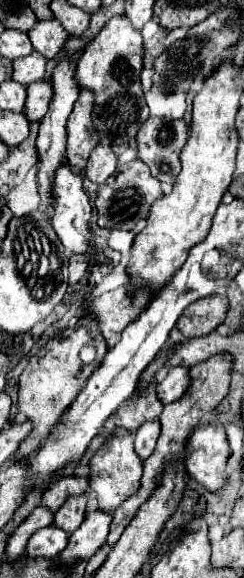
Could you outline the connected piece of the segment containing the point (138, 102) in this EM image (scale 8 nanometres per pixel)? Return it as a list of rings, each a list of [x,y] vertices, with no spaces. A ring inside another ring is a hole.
[[[126,16],[110,18],[104,28],[86,44],[76,70],[80,88],[90,88],[96,94],[94,128],[100,138],[110,138],[114,144],[128,144],[138,126],[150,116],[140,86],[142,70],[142,34],[128,22]]]

